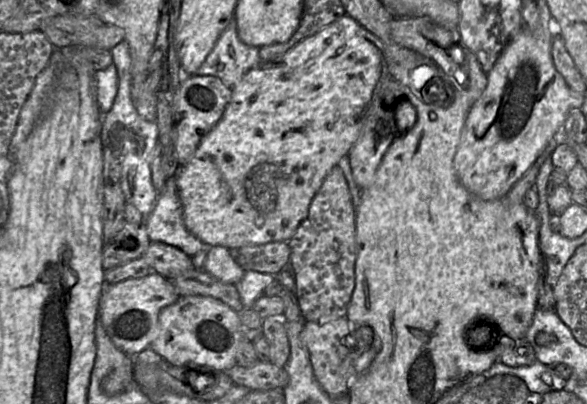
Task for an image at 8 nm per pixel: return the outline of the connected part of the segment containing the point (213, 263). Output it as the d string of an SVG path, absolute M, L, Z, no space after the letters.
M224 246L207 249L203 270L216 279L233 285L242 279L245 272L232 258L230 250Z

